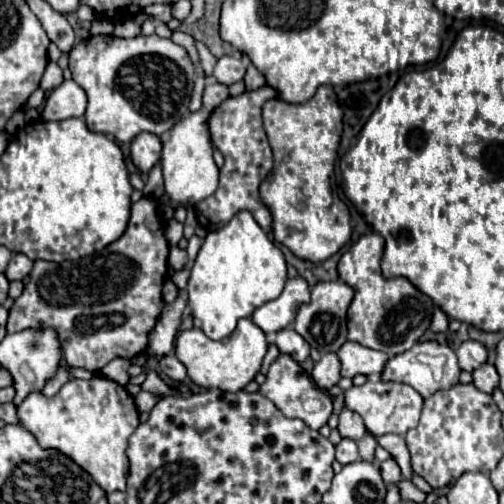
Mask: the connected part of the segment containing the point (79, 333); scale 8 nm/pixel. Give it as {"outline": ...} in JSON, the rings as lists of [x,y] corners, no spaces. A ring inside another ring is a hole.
{"outline":[[[140,198],[138,202],[132,204],[130,222],[128,222],[126,232],[116,242],[108,244],[104,250],[100,250],[92,256],[80,258],[80,260],[70,260],[70,262],[60,262],[60,264],[48,262],[48,260],[36,260],[34,262],[34,268],[30,272],[30,282],[24,286],[24,292],[14,300],[14,306],[10,308],[8,332],[20,332],[20,330],[26,330],[26,328],[34,328],[34,330],[54,328],[58,332],[58,340],[60,340],[60,346],[62,346],[62,352],[64,352],[64,360],[72,368],[86,368],[86,370],[94,372],[94,370],[102,370],[114,358],[134,358],[136,354],[146,350],[148,332],[156,324],[158,312],[162,310],[162,286],[164,286],[164,280],[166,280],[166,266],[168,266],[168,242],[166,242],[166,236],[164,236],[164,224],[162,224],[162,218],[160,218],[160,212],[158,212],[158,202],[152,200],[152,198]]]}

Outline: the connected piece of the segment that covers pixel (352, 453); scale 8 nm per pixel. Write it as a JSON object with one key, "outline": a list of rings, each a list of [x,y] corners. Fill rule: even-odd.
{"outline":[[[344,438],[344,440],[336,446],[336,460],[338,460],[340,464],[350,464],[350,462],[354,462],[354,460],[358,460],[358,458],[360,458],[360,456],[358,456],[358,446],[356,446],[354,440]]]}

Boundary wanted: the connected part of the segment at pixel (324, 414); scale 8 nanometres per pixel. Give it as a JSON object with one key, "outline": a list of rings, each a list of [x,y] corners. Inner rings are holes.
{"outline":[[[280,354],[272,364],[270,370],[266,374],[266,382],[260,386],[258,390],[262,396],[270,398],[276,408],[286,416],[286,418],[298,418],[302,420],[306,426],[310,426],[312,430],[320,430],[330,414],[332,414],[332,400],[328,396],[326,390],[318,388],[312,378],[308,376],[308,372],[288,354]]]}

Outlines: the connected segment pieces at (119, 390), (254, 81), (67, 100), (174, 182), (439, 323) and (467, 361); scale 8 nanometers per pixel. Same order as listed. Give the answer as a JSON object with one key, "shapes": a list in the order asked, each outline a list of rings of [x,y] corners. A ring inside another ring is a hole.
{"shapes":[[[[94,376],[90,380],[68,380],[52,398],[44,396],[40,390],[30,392],[18,406],[18,422],[34,434],[40,448],[52,448],[72,458],[106,494],[126,490],[126,448],[128,438],[140,420],[134,398],[124,386],[104,376]]],[[[250,64],[248,66],[248,72],[246,72],[246,76],[244,76],[244,82],[246,82],[246,90],[254,90],[254,88],[262,88],[264,84],[266,84],[266,80],[264,80],[264,76]]],[[[64,80],[44,102],[42,120],[66,120],[66,118],[80,118],[86,112],[86,92],[74,82]]],[[[200,110],[182,118],[164,140],[162,148],[162,174],[164,174],[164,188],[168,198],[178,206],[194,206],[200,200],[212,196],[218,188],[218,168],[212,158],[212,144],[210,134],[206,132],[206,120],[210,112]]],[[[436,308],[436,312],[434,312],[434,320],[432,320],[430,330],[432,332],[446,332],[448,330],[448,316],[440,308]]],[[[466,340],[458,350],[458,366],[466,372],[474,372],[478,366],[482,366],[486,362],[486,348],[484,344],[476,342],[476,340]]]]}

